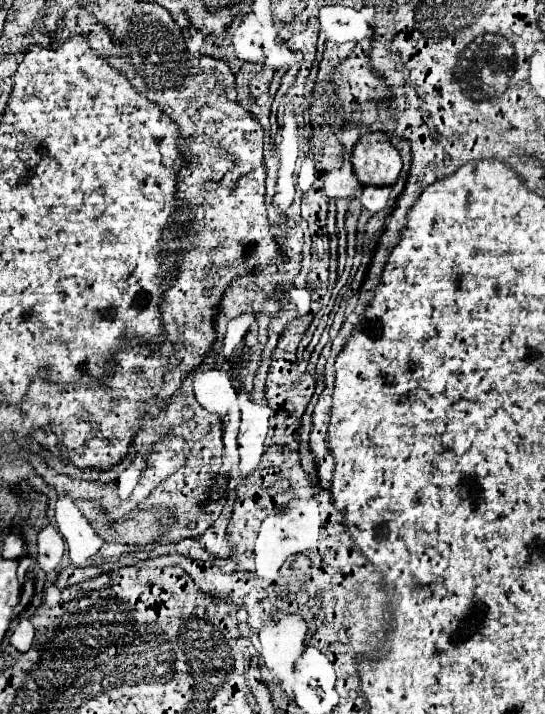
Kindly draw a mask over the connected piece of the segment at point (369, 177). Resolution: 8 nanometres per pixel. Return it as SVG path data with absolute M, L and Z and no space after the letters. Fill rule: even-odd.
M363 133L351 153L353 173L361 185L393 185L401 171L401 157L383 133Z

